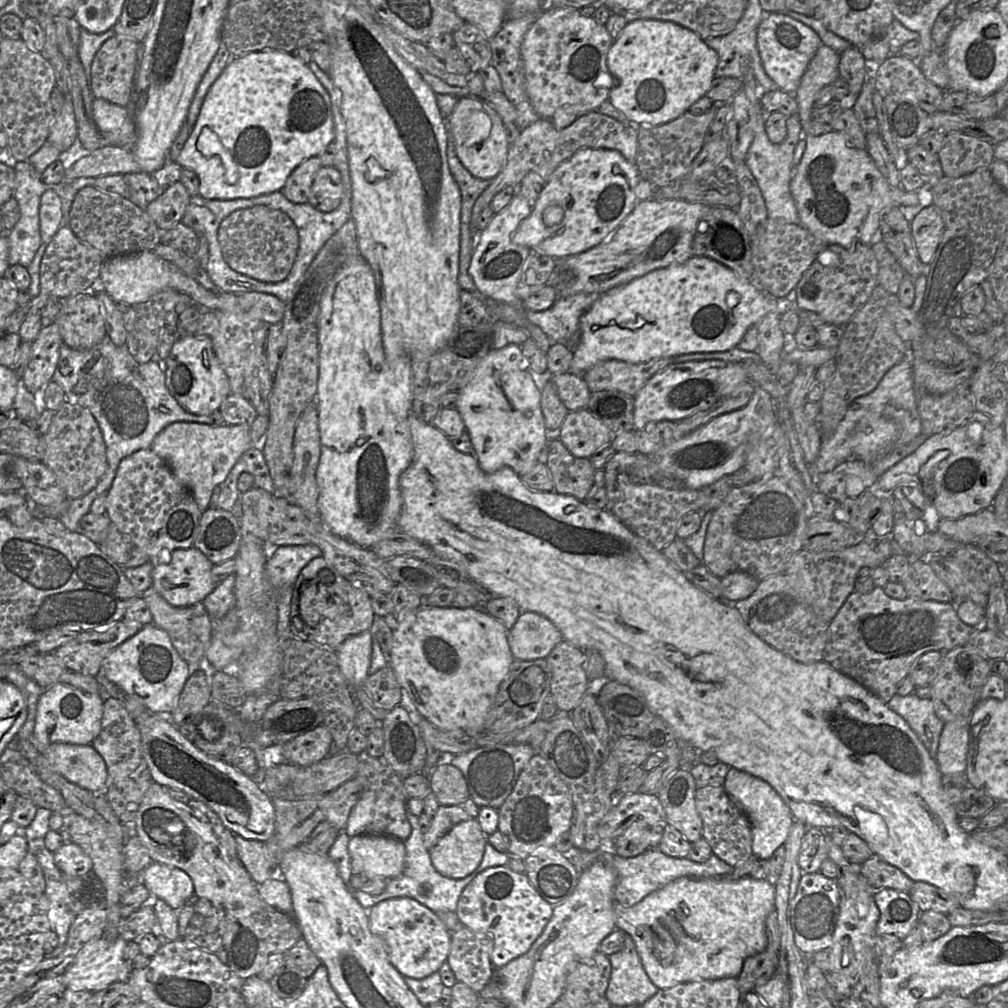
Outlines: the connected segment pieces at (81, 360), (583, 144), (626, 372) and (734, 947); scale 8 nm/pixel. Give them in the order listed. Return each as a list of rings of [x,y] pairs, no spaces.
[[[107,335],[100,343],[89,349],[73,349],[63,343],[60,348],[60,357],[52,380],[64,390],[68,402],[88,408],[96,418],[105,444],[107,455],[107,470],[97,486],[86,495],[70,499],[68,510],[60,516],[60,521],[67,530],[83,533],[80,521],[90,512],[92,502],[101,494],[108,493],[116,476],[120,462],[134,452],[148,449],[156,437],[166,426],[178,421],[196,422],[212,425],[211,415],[197,415],[184,409],[171,394],[166,385],[165,369],[157,359],[157,353],[147,363],[138,363],[129,353],[127,345],[116,346]]]
[[[597,111],[578,116],[567,128],[556,129],[550,119],[540,118],[524,130],[508,147],[506,163],[501,172],[476,200],[471,215],[471,228],[477,232],[478,217],[493,197],[506,186],[517,186],[528,173],[535,173],[547,182],[553,171],[583,148],[618,151],[628,162],[634,163],[638,148],[638,130]]]
[[[674,357],[637,364],[611,359],[599,362],[581,376],[591,393],[615,390],[634,397],[652,376],[674,363]]]
[[[749,875],[737,880],[679,877],[634,906],[614,902],[616,928],[633,940],[647,975],[659,990],[686,982],[737,978],[747,957],[766,950],[765,921],[773,910],[775,885],[767,879],[758,880]]]

